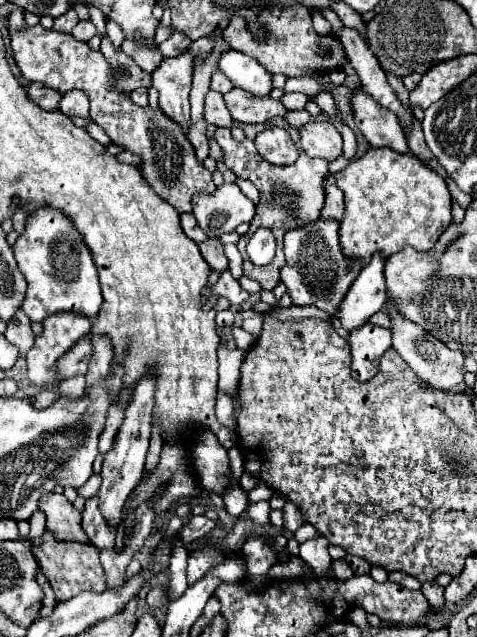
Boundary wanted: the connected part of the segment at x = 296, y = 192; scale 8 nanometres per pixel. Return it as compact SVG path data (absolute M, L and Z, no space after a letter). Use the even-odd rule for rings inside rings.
M235 123L237 127L241 127L247 135L247 139L243 143L237 143L231 133L229 127L219 127L215 131L215 139L219 143L219 147L225 153L225 165L237 173L241 179L251 181L257 189L259 189L259 203L257 203L257 215L251 221L251 229L249 233L241 235L237 247L243 255L243 275L255 279L257 283L261 283L263 289L273 289L279 283L279 269L285 265L285 258L283 254L283 235L289 229L299 229L307 223L313 223L319 219L319 213L325 205L325 177L329 175L329 163L325 159L311 159L309 155L305 155L303 151L299 153L299 159L293 165L273 165L267 163L255 149L255 135L263 129L269 127L269 123L263 125L245 125L245 123ZM257 227L269 227L275 233L277 239L277 255L273 259L271 265L265 267L257 267L251 265L247 253L245 253L245 245L249 241L249 237L255 233Z

